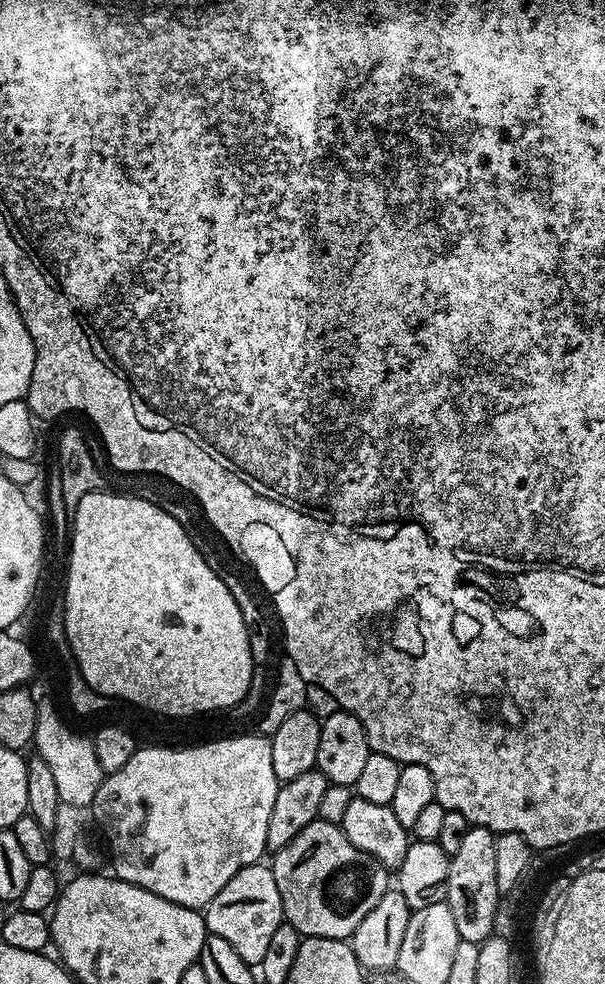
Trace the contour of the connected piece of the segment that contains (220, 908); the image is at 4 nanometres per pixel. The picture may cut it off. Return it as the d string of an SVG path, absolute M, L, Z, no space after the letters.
M261 862L238 870L238 874L214 894L202 915L211 935L230 942L230 947L242 957L242 962L259 966L274 938L274 930L285 923L282 894L278 894L278 882L274 882L271 867Z

